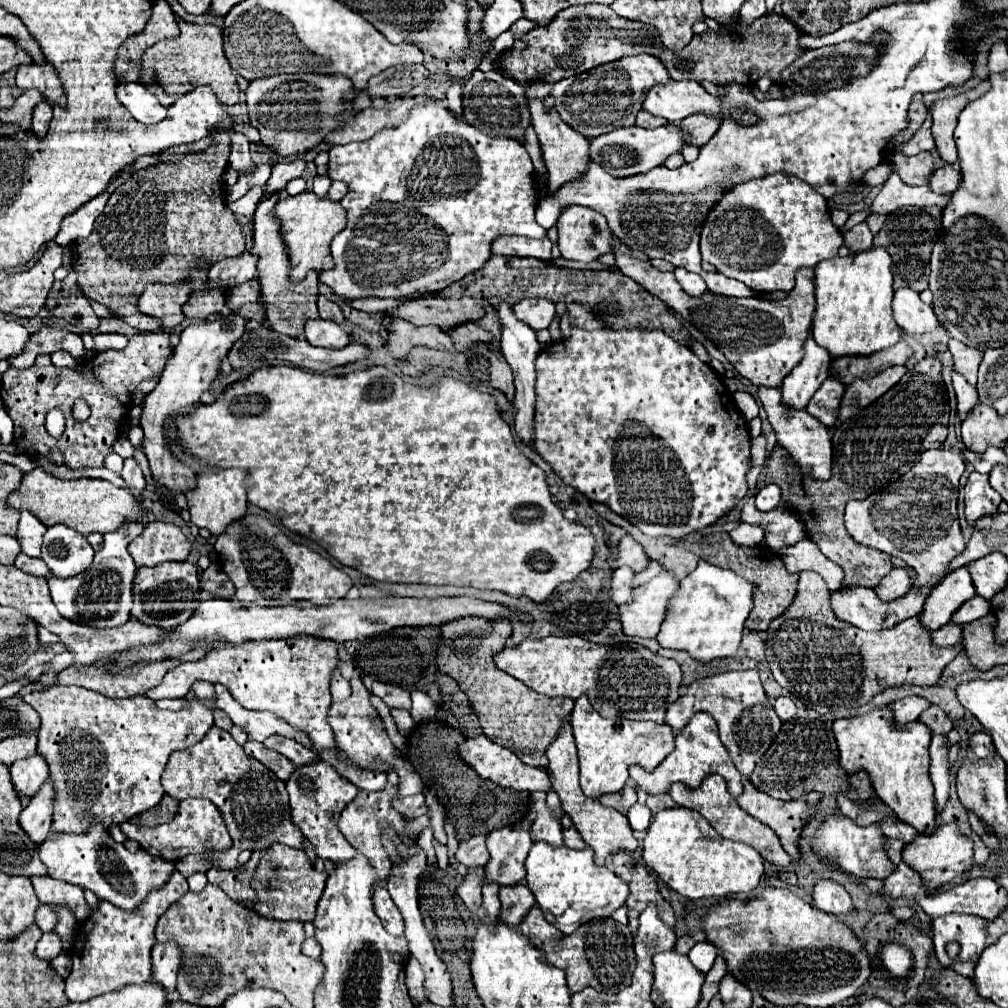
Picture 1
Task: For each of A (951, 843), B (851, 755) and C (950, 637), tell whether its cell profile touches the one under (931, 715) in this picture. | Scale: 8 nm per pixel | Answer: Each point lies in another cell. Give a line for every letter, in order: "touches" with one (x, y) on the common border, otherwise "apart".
A: apart
B: touches (926, 726)
C: apart

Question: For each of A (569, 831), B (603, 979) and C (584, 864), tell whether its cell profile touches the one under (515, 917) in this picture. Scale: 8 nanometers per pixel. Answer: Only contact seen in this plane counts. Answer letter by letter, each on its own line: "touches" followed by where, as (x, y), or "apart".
A: apart
B: touches (525, 915)
C: touches (531, 892)

